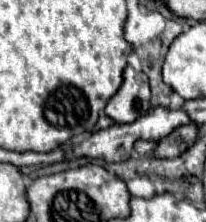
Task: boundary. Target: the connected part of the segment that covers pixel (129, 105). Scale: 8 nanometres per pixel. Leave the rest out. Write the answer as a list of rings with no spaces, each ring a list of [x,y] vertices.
[[[132,66],[124,70],[124,82],[120,90],[108,100],[106,114],[118,122],[128,124],[136,118],[148,114],[150,110],[150,82],[144,72],[136,72]]]

